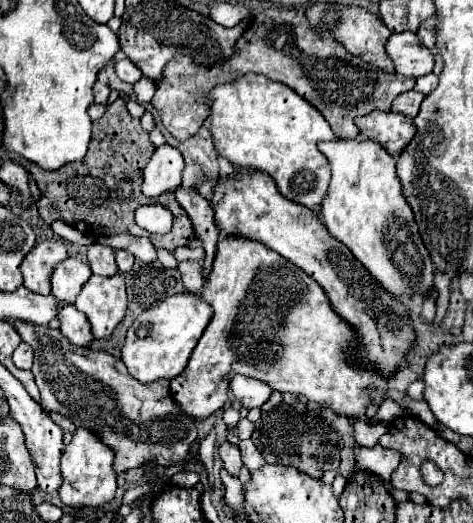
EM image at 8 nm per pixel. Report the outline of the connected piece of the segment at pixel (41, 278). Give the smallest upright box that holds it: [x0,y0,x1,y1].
[22,240,68,294]

